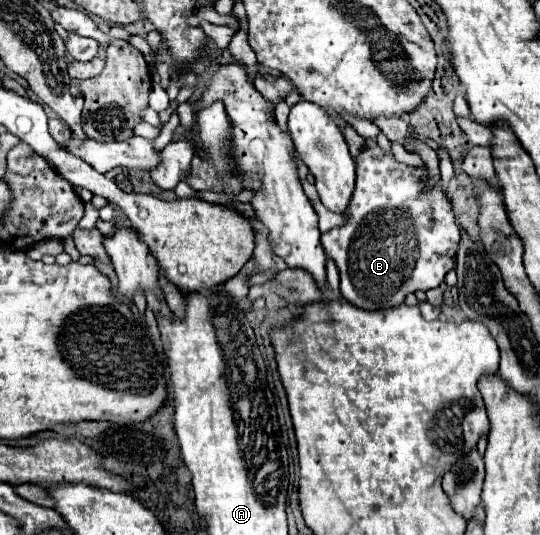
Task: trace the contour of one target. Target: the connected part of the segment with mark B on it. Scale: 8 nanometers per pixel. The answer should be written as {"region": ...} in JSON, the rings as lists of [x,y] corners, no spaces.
{"region":[[[379,146],[365,148],[357,156],[357,184],[353,198],[345,210],[345,222],[329,232],[321,234],[321,246],[325,254],[337,264],[341,276],[341,294],[347,302],[363,310],[381,310],[399,306],[411,292],[437,288],[449,270],[455,268],[455,252],[459,246],[459,228],[449,196],[441,184],[435,184],[425,192],[429,180],[427,166],[407,166],[395,160],[393,152],[385,152]]]}

